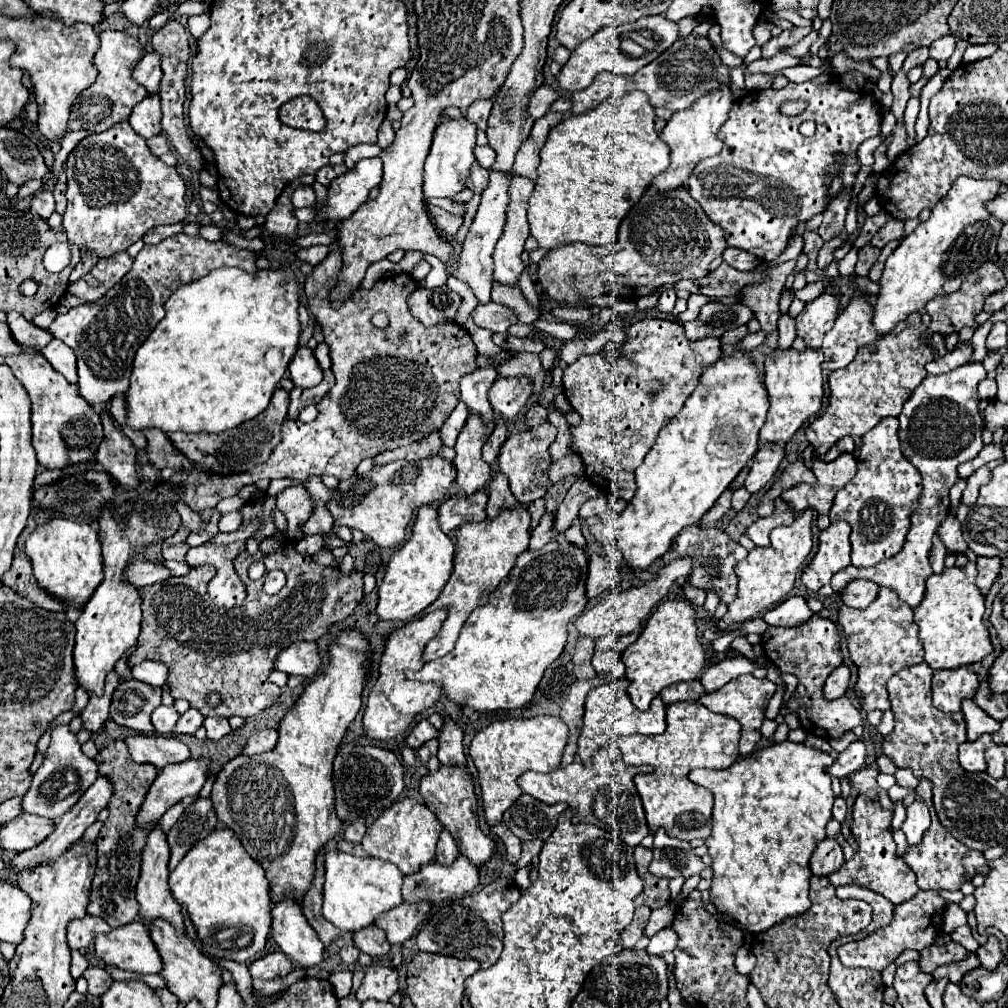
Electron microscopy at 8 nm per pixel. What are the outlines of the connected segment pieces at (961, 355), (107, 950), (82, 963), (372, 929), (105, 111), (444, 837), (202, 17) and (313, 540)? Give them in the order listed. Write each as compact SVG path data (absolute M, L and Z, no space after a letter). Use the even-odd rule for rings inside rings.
M960 341L952 351L948 351L944 357L938 357L934 361L930 361L926 365L926 371L930 375L940 375L940 373L946 373L946 371L952 371L964 363L968 363L972 357L972 343L970 341Z
M136 919L130 925L100 933L94 939L96 957L124 971L160 973L162 961L148 935L148 927Z
M72 951L72 977L74 979L78 979L78 977L82 977L82 973L86 971L86 967L88 967L88 961L84 959L84 955L80 953L80 951Z
M370 925L370 927L354 933L354 945L370 957L384 957L390 953L390 943L386 941L384 931L378 929L376 925Z
M102 31L100 45L94 55L94 67L98 69L98 77L90 89L84 89L78 97L78 103L72 109L70 117L70 131L88 131L88 133L102 133L110 129L114 123L124 121L130 117L130 111L136 103L140 103L148 93L158 93L160 79L162 79L162 57L156 51L146 53L144 45L130 37L124 31ZM134 69L134 73L132 73ZM134 77L134 81L132 81ZM144 87L148 89L144 89Z
M444 829L440 839L438 839L438 851L436 851L436 861L442 863L442 865L452 865L458 857L458 847L456 847L456 841L452 839L452 835Z
M200 13L200 15L194 15L188 19L188 29L190 33L198 39L206 29L210 27L210 15L208 13Z
M308 535L308 537L304 537L304 539L294 543L294 551L308 553L308 555L318 553L322 547L324 547L324 539L320 535Z

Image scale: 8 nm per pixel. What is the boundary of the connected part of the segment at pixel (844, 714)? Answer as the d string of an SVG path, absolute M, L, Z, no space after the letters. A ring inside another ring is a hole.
M814 613L806 623L798 627L768 627L762 635L762 647L768 661L772 661L782 671L794 673L798 677L798 687L788 701L788 709L798 715L800 725L806 729L806 733L824 739L838 739L846 731L864 723L860 711L847 697L843 700L826 701L822 695L824 679L832 673L834 667L842 665L838 629L830 619Z

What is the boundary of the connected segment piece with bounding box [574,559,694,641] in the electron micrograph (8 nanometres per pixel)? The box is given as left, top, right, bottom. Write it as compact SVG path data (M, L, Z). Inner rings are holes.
M676 559L676 561L668 563L666 567L662 567L658 571L658 577L654 581L648 581L648 583L644 583L640 587L632 587L628 591L622 591L620 593L610 592L598 605L594 605L590 611L584 611L582 615L576 617L574 627L576 627L578 635L580 637L590 637L594 641L596 639L602 639L606 635L614 635L614 637L630 635L634 629L638 629L638 625L642 625L642 619L652 611L652 607L668 595L670 585L678 577L686 577L690 573L692 561L694 559Z

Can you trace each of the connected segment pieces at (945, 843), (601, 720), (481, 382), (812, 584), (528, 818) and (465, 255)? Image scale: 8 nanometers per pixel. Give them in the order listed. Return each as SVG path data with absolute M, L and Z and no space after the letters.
M920 781L915 789L916 801L922 801L929 807L932 813L932 825L930 829L924 833L922 845L920 847L910 847L908 853L904 855L906 865L916 873L918 877L918 887L920 889L948 889L948 891L956 891L962 887L964 881L970 881L974 875L982 875L986 877L990 873L990 863L984 857L982 851L974 851L974 849L966 849L966 845L962 845L962 841L954 839L938 821L937 813L933 807L932 801L932 784L928 781Z
M614 679L610 683L594 687L588 693L582 731L580 731L578 749L576 749L576 755L582 759L586 767L590 765L594 751L608 745L613 739L631 735L658 735L666 731L666 705L662 703L662 699L656 697L648 711L640 711L632 705L630 695L626 693L626 685L628 685L626 679Z
M480 367L478 371L462 377L460 381L460 399L466 403L470 415L478 415L482 423L494 423L494 411L488 403L488 389L494 383L496 373L490 367Z
M838 521L820 533L820 547L810 565L802 573L802 583L810 591L818 591L830 583L830 577L850 565L850 525Z
M520 795L516 803L510 809L506 809L504 823L522 841L528 841L528 839L546 841L552 835L552 829L556 827L558 815L566 807L568 807L566 803L546 805L530 795Z
M490 169L490 183L488 187L482 191L482 201L480 201L480 207L478 207L478 213L468 229L468 235L464 239L464 245L462 245L462 251L456 259L456 265L450 269L450 273L464 281L472 293L476 295L476 299L486 305L490 303L490 291L492 291L492 253L494 253L494 247L496 247L496 241L500 239L502 235L502 227L504 227L504 221L506 221L506 207L508 207L508 187L510 187L510 181L514 179L514 173L498 173L496 169Z

